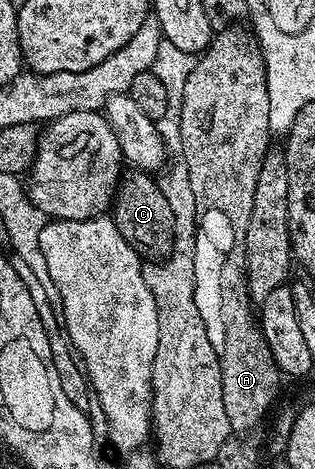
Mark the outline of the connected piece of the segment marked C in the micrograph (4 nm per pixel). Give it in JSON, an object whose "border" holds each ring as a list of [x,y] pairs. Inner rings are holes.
{"border":[[[131,169],[122,176],[115,193],[113,218],[121,237],[144,260],[163,261],[174,252],[175,215],[169,209],[169,201],[165,201],[165,193],[148,172]]]}

